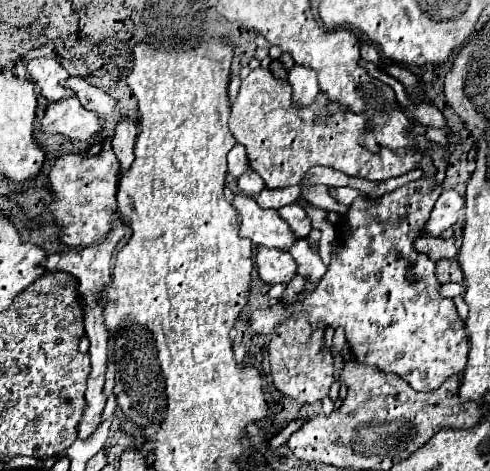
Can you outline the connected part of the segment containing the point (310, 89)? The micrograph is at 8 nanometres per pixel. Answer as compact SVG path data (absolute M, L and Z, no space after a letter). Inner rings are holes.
M295 65L289 71L289 83L293 87L293 105L295 107L307 107L315 101L315 95L319 93L317 75L311 67Z

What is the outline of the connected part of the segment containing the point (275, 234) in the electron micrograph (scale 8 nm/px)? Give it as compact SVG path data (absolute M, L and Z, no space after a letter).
M235 195L233 207L241 215L241 237L249 237L253 245L289 251L295 243L291 227L279 217L275 209L261 209L249 195Z

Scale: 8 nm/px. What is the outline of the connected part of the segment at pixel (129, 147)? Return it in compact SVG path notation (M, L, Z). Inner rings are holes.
M123 115L115 127L115 135L111 141L113 151L121 163L121 173L125 173L127 167L131 167L131 163L133 163L135 139L137 139L137 121L131 115Z

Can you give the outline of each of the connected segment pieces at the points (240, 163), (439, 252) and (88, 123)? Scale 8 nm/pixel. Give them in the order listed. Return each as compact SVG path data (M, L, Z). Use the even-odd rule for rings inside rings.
M233 147L231 153L229 153L229 157L227 157L227 161L229 161L229 173L231 173L233 177L243 175L243 171L249 167L243 147Z
M417 237L413 243L415 251L427 255L431 261L439 261L439 259L453 259L457 255L457 245L455 239L433 239L433 237Z
M69 97L61 103L47 103L45 117L41 119L43 133L59 133L69 139L87 143L93 135L101 133L101 121L93 111L81 107L79 99Z

